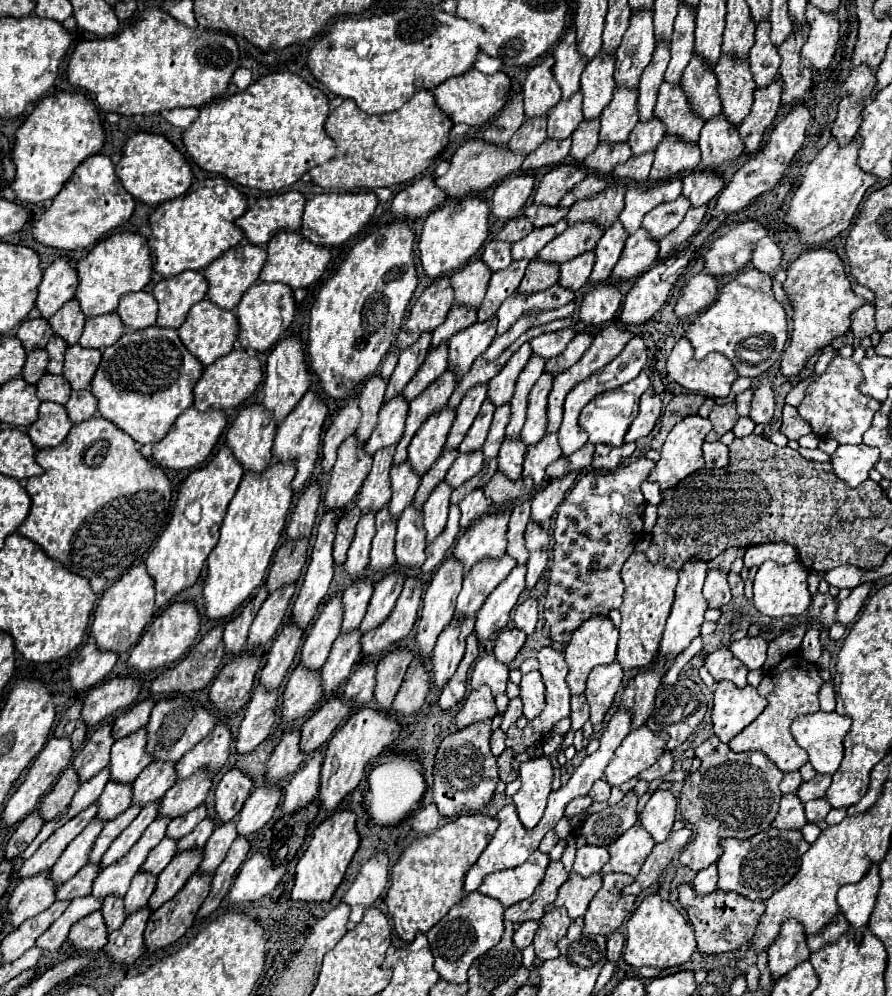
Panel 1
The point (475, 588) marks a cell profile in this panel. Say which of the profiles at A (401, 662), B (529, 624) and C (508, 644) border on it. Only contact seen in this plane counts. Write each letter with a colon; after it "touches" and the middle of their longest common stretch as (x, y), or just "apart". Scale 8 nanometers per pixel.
A: apart
B: apart
C: apart

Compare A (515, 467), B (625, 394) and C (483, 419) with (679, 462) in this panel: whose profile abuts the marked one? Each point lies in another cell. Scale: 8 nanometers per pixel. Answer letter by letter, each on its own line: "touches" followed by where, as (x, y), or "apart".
A: apart
B: apart
C: apart

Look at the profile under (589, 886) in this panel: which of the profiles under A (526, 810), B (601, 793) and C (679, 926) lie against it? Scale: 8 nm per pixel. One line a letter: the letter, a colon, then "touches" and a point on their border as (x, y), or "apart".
A: apart
B: apart
C: apart

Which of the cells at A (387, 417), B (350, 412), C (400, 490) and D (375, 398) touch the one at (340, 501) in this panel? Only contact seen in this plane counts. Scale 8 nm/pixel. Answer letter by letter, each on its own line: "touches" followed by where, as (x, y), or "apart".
A: touches (366, 452)
B: touches (338, 449)
C: apart
D: touches (357, 440)

